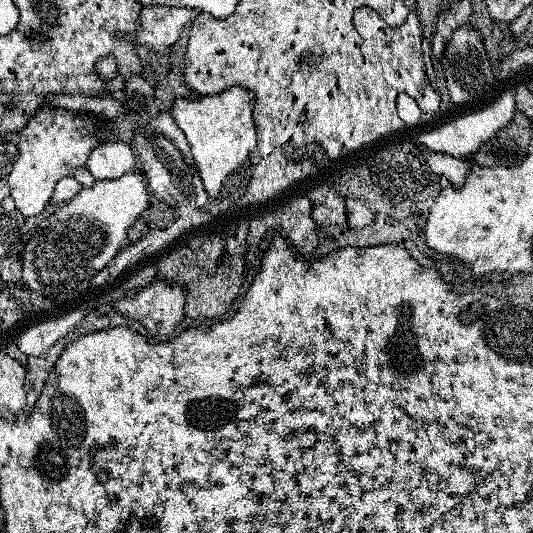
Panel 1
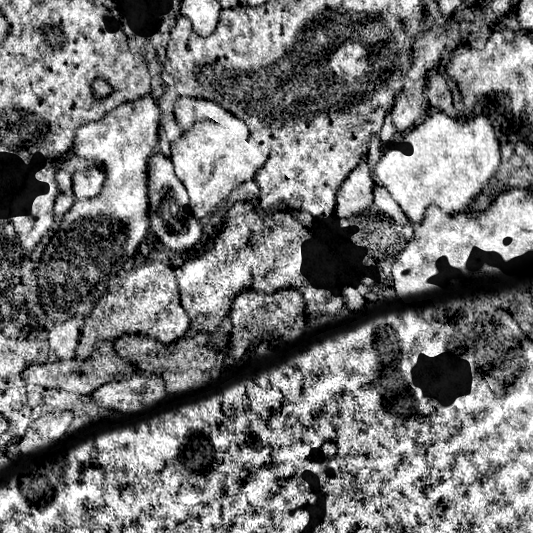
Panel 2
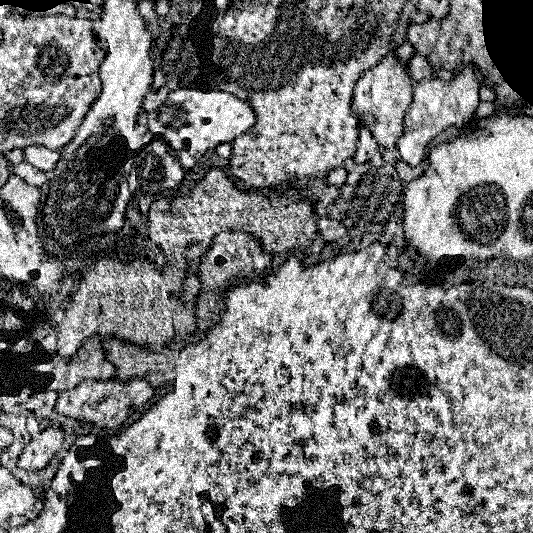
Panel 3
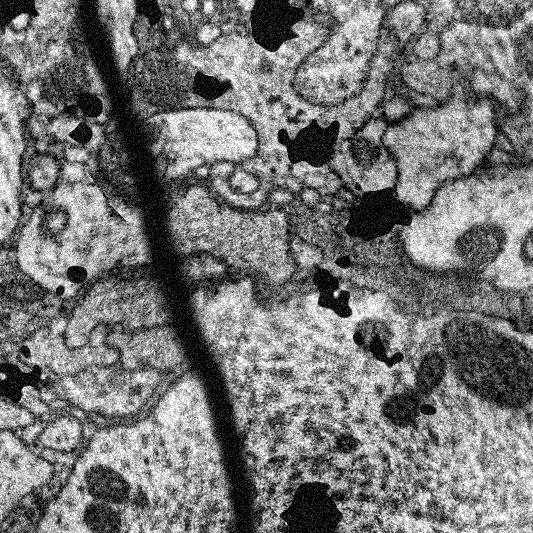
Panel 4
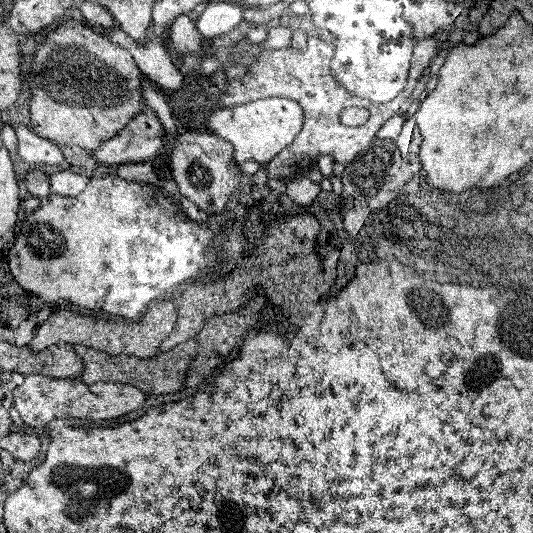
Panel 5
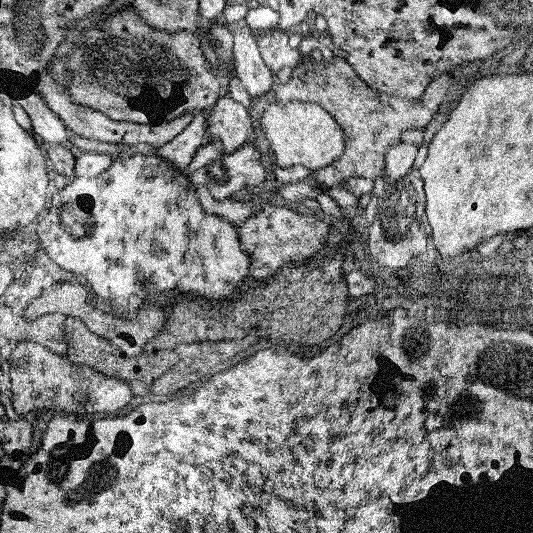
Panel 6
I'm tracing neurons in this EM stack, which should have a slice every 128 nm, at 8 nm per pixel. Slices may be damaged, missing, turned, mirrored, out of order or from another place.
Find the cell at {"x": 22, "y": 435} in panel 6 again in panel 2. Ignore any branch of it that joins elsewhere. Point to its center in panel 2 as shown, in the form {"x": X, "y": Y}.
{"x": 51, "y": 428}

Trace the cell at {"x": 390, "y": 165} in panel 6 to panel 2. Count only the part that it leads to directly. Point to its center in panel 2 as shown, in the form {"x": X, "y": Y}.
{"x": 437, "y": 91}

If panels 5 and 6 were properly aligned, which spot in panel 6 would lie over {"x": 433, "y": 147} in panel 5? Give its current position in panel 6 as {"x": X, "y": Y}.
{"x": 437, "y": 196}

